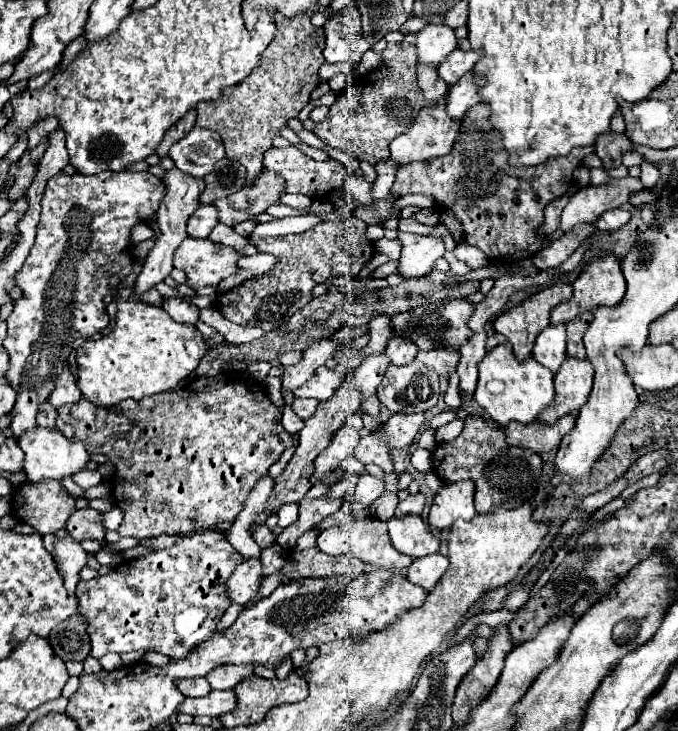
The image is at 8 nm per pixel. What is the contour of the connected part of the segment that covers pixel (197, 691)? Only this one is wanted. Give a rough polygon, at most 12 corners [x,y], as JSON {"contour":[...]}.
{"contour":[[204,677],[180,679],[176,687],[184,697],[204,697],[210,685]]}

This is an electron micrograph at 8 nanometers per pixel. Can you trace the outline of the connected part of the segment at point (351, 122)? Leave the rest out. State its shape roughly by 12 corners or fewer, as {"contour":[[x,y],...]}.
{"contour":[[388,43],[314,135],[370,165],[424,107],[416,47]]}

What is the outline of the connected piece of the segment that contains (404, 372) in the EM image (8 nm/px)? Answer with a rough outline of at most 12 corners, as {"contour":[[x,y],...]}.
{"contour":[[420,361],[390,365],[376,393],[392,413],[426,413],[438,375]]}

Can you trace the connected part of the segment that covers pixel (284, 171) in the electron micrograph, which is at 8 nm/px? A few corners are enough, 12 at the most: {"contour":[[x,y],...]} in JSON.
{"contour":[[292,145],[264,153],[284,193],[324,199],[346,181],[334,159],[316,161]]}

